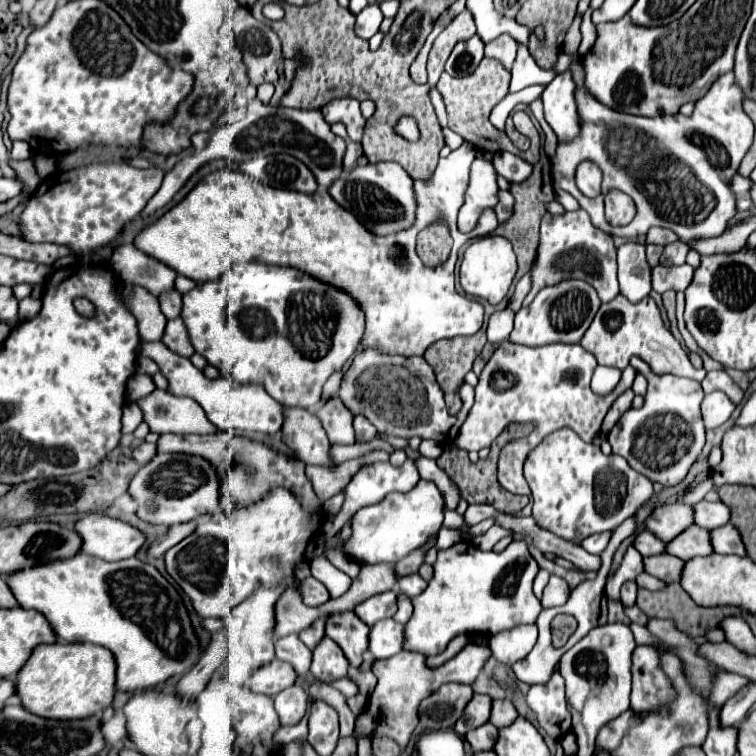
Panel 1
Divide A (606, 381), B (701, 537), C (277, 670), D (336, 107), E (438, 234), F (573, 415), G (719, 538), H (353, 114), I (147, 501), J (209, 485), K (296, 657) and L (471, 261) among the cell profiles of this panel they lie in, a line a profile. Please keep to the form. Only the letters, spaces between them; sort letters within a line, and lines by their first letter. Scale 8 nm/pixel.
A
B
C
D H
E
F
G
I J
K
L

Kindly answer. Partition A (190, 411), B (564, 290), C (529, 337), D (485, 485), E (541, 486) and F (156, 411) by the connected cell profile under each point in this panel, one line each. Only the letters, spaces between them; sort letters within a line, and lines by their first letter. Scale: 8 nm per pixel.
A F
B C
D
E

